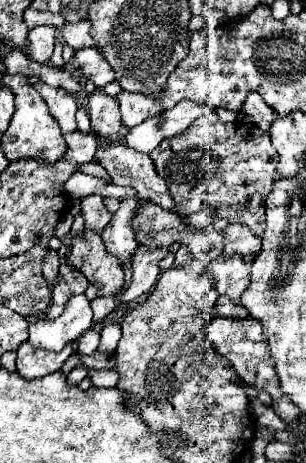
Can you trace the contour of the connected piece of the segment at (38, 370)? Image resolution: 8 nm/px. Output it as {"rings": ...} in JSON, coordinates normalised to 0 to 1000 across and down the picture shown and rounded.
{"rings":[[[92,739],[65,743],[72,752],[52,756],[52,795],[59,808],[72,808],[85,821],[150,812],[170,803],[190,803],[196,790],[229,773],[235,743],[216,743],[196,760],[157,760],[157,756],[118,756]]]}

